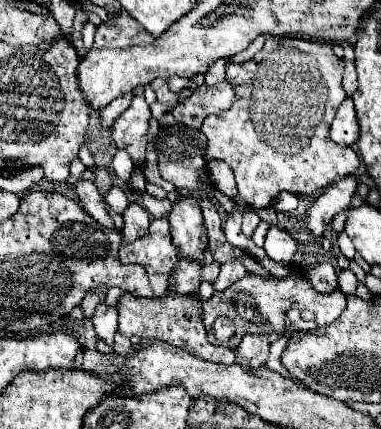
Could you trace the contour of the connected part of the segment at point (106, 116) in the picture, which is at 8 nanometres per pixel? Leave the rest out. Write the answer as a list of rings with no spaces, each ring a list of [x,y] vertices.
[[[130,92],[130,94],[124,94],[122,98],[118,98],[118,100],[112,100],[106,108],[102,108],[100,110],[100,122],[102,122],[102,128],[110,128],[112,124],[114,124],[114,120],[130,106],[130,100],[132,100],[132,96],[134,96],[134,92]]]

